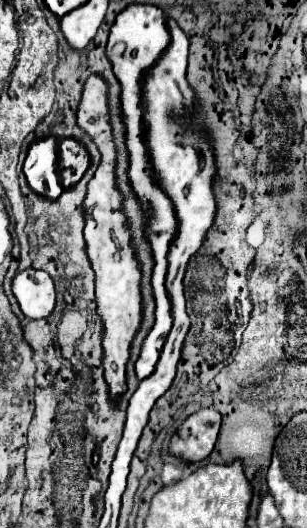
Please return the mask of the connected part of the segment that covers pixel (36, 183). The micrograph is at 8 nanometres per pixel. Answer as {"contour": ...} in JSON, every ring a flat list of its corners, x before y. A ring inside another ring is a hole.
{"contour":[[43,137,31,143,23,171,37,195,57,199,63,193,57,175,57,137]]}

